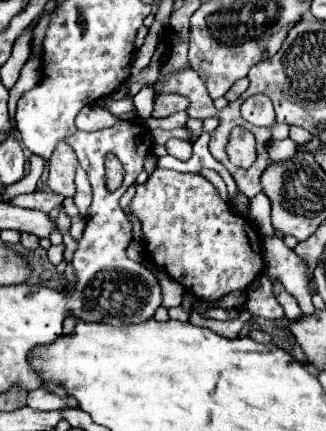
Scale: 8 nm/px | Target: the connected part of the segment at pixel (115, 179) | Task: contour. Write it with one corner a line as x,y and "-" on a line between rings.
107,156
105,164
107,164
107,188
109,188
109,190
115,190
115,188
119,188
121,182
123,182
121,162
119,162
115,156

